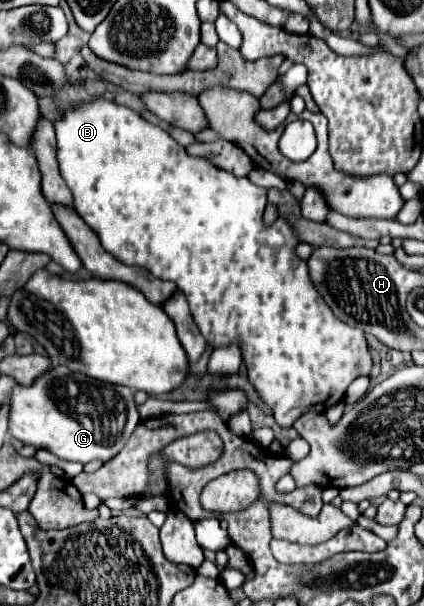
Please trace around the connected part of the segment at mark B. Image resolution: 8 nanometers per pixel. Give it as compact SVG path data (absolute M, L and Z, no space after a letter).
M94 99L92 103L80 103L80 105L70 107L64 113L64 117L54 123L54 129L56 129L56 141L58 141L60 173L74 195L76 213L86 221L86 225L90 225L98 233L102 247L108 253L112 253L118 261L122 261L124 265L144 267L158 279L174 281L178 285L178 289L186 295L186 299L190 303L190 311L194 315L194 321L210 347L228 347L232 343L238 343L238 347L242 349L244 365L250 375L250 383L254 385L260 399L272 409L274 419L280 427L292 427L294 421L298 417L302 417L302 413L308 413L308 411L324 413L326 409L334 407L344 397L348 385L352 383L352 367L358 367L358 371L362 375L370 375L372 357L370 357L368 341L366 341L364 333L356 327L350 327L350 325L338 321L332 315L332 309L322 301L322 295L314 289L314 285L310 285L308 265L304 259L296 257L296 245L300 241L298 241L298 237L294 237L294 229L290 229L290 225L286 225L286 221L282 221L282 219L276 219L276 223L272 223L272 225L264 223L264 219L262 219L264 209L266 209L266 189L264 187L254 185L248 177L238 179L230 171L224 171L224 169L218 169L216 165L210 165L210 161L204 161L204 157L190 157L186 153L186 149L178 141L174 141L164 129L148 123L136 111L132 111L124 105L116 105L112 101L106 101L106 99Z

